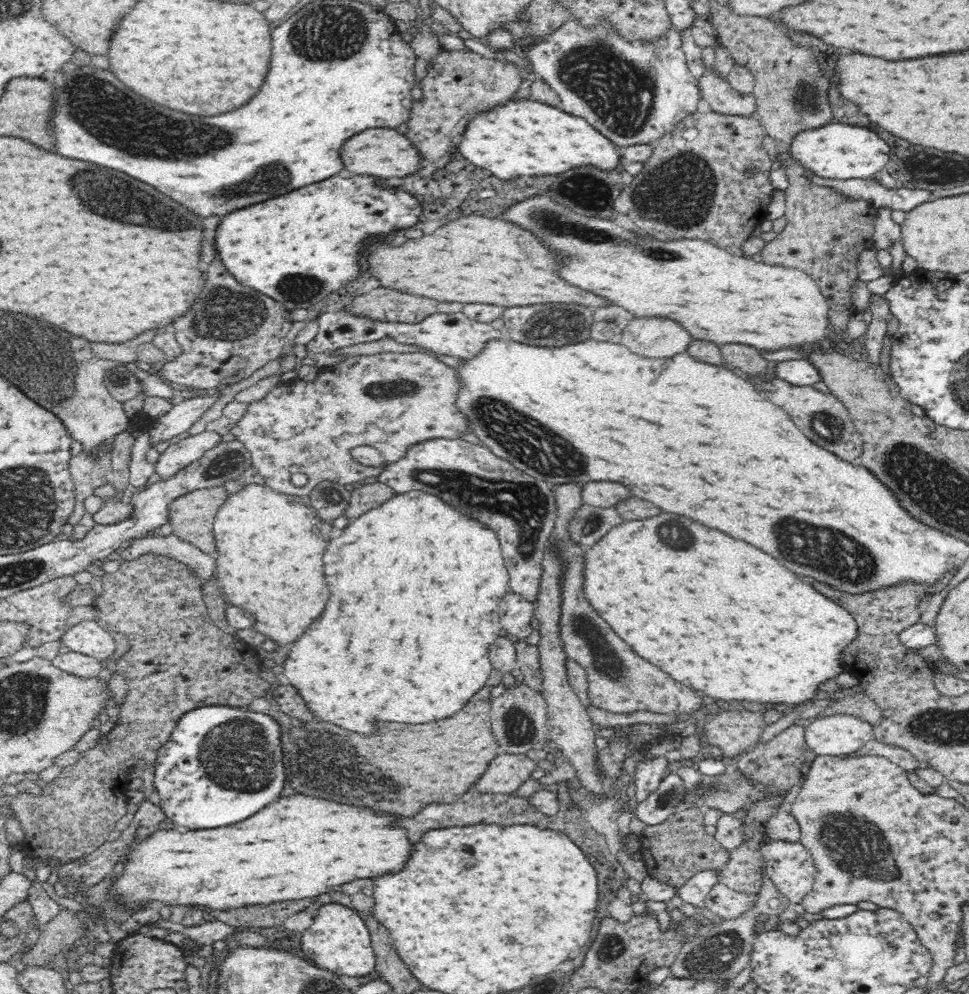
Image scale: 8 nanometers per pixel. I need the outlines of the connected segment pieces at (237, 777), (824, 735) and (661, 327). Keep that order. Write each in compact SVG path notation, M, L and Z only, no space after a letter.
M210 705L184 713L168 742L160 748L155 762L153 785L160 795L159 807L165 818L190 830L218 828L240 822L274 802L280 796L286 778L280 735L279 724L270 715L245 707Z
M854 715L818 716L805 727L805 743L820 758L854 754L873 739L872 724Z
M636 318L622 332L622 344L634 354L670 358L687 350L693 338L678 324L666 318Z

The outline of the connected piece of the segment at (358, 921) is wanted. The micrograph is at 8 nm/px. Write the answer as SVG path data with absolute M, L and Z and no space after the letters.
M324 904L314 918L314 924L300 934L296 945L318 968L346 976L366 976L375 970L375 952L369 939L369 932L358 912L341 904Z

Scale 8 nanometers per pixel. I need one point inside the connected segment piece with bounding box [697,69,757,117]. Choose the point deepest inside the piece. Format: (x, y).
(722, 98)

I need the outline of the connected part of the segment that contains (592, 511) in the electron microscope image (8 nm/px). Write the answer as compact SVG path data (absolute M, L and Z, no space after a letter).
M586 503L575 510L574 516L568 523L568 533L583 548L600 540L606 532L610 532L610 528L622 522L614 507L598 508Z

